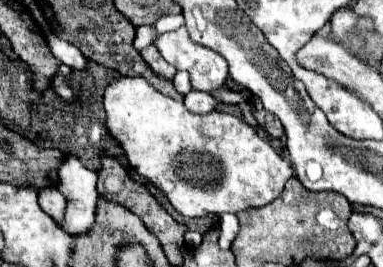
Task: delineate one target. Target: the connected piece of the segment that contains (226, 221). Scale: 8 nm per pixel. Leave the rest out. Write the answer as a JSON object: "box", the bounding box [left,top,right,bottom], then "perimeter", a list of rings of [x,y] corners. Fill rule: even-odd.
{"box":[220,215,238,249],"perimeter":[[[222,215],[220,217],[220,247],[230,249],[236,235],[238,235],[238,217],[236,215]]]}

